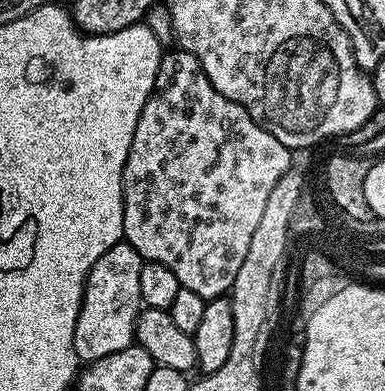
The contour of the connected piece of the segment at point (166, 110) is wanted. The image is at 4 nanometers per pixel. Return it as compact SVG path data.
M171 48L162 54L154 90L144 103L144 111L140 111L136 131L132 135L132 147L128 151L128 159L124 163L122 172L123 238L142 256L143 261L164 263L164 267L168 267L168 271L172 271L172 275L176 275L176 279L182 284L183 289L196 291L196 295L207 299L225 297L229 294L232 283L236 279L240 267L244 264L244 255L248 255L248 246L252 243L252 235L256 231L256 226L260 224L260 218L264 206L268 204L268 195L272 192L272 187L276 187L276 183L280 181L280 175L284 175L292 168L290 157L292 157L292 151L284 143L280 143L280 139L276 139L276 135L268 132L263 125L257 125L252 119L252 115L248 115L248 111L244 111L244 107L240 107L240 103L232 103L232 99L220 95L220 91L216 91L216 87L212 87L208 75L204 75L196 55L192 55L186 49Z

